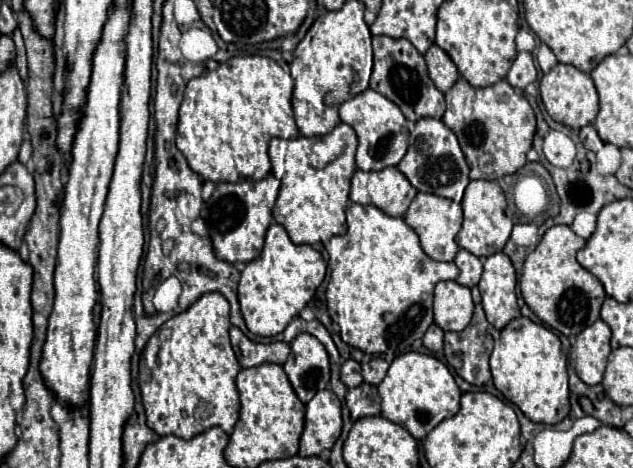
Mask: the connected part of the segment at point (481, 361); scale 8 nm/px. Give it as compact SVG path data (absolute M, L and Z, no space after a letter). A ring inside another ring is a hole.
M475 305L471 323L455 333L445 333L445 359L459 377L475 387L483 387L491 379L489 355L493 351L491 325L485 319L483 307Z

